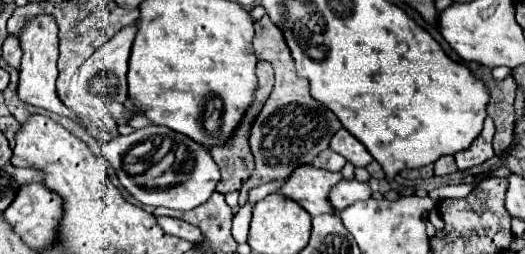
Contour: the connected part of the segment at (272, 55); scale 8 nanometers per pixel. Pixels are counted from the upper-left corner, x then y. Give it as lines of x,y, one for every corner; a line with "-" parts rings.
264,16
256,20
254,28
256,28
256,36
254,36
256,58
272,64
276,82
270,98
266,100
264,108
260,110
260,114
252,124
250,146
256,158
256,170
240,190
240,204
246,202
246,194
250,188
272,180
284,180
292,170
296,170
296,166
308,164
312,158
316,158
318,152
328,148
330,138
342,126
340,120
334,116
334,112
330,112
326,106
322,106
310,96
308,82
296,76
296,68
290,50
284,42
284,36
276,26
272,26
270,18

